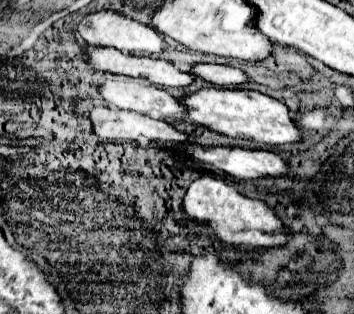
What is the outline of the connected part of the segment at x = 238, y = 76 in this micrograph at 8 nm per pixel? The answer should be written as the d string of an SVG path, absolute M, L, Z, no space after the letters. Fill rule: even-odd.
M196 64L192 68L192 72L198 78L204 78L206 82L218 84L218 86L242 86L246 82L250 82L248 74L240 68L228 66L228 64Z

